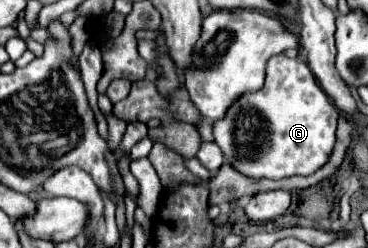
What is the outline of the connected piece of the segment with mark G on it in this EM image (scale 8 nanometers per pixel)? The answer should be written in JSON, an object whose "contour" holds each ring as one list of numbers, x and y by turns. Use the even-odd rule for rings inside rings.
{"contour":[[275,55,267,63,265,85,259,91,241,95,227,109,225,117,213,125,213,135,215,135,215,143,223,151,225,161,245,177,251,177,251,179,285,179,285,177,293,177,293,175,305,177,305,175,313,175,317,169,321,169,329,161,333,145,335,145,337,117,339,117,339,111,335,109,329,95,319,87,319,83,315,81,315,75,307,67,307,63,297,61,297,59,289,59,287,55],[243,115,247,115,251,119,255,115,259,115,259,121,263,125,261,133,257,135,259,147,255,147,255,157,241,157,239,155,239,139,235,137,235,131,237,131,237,121,243,119]]}

